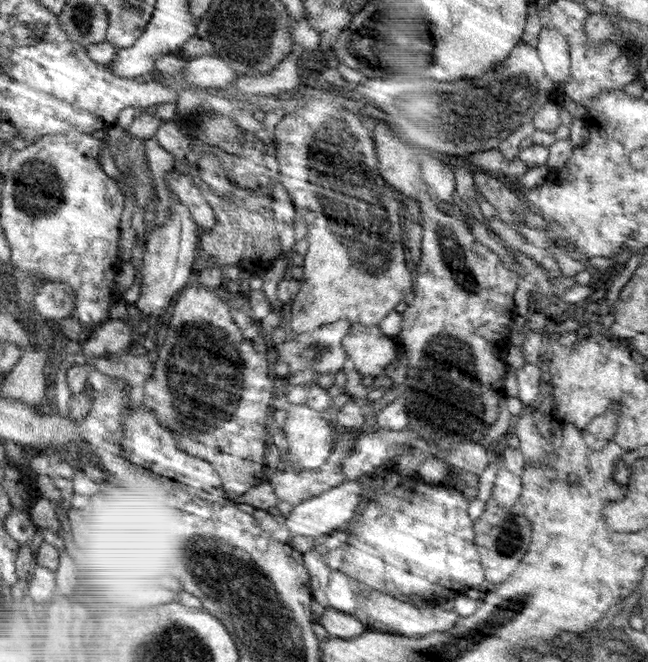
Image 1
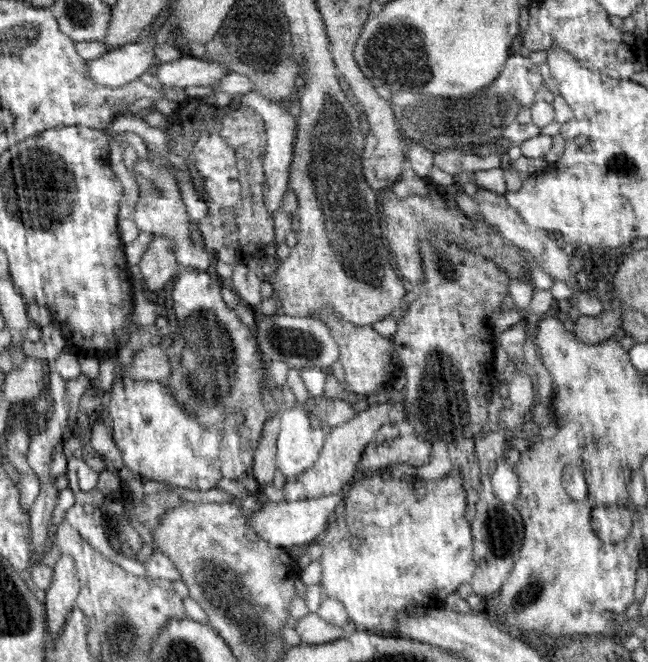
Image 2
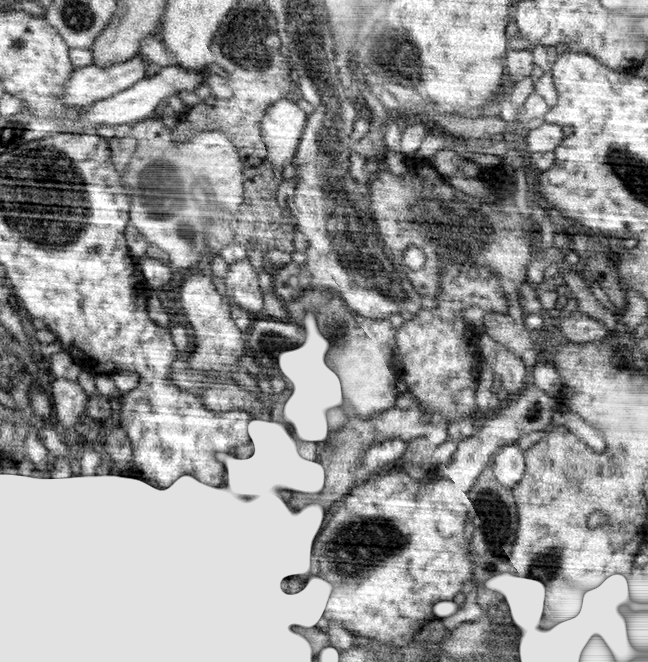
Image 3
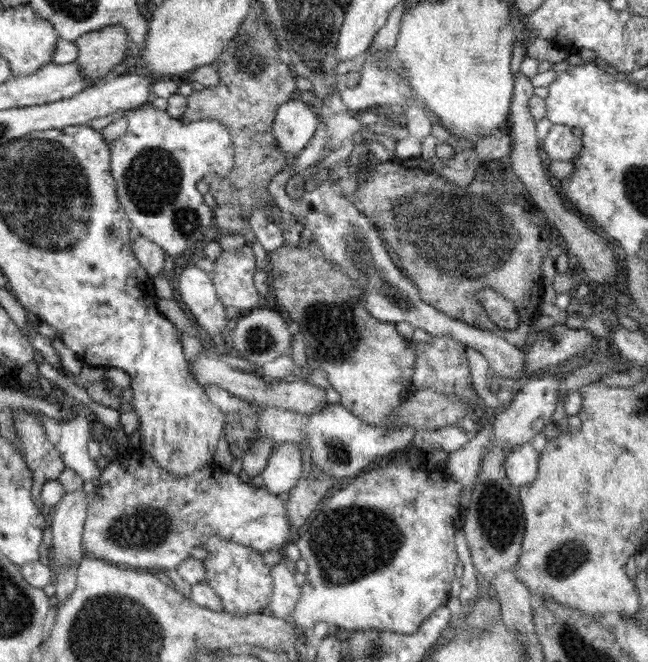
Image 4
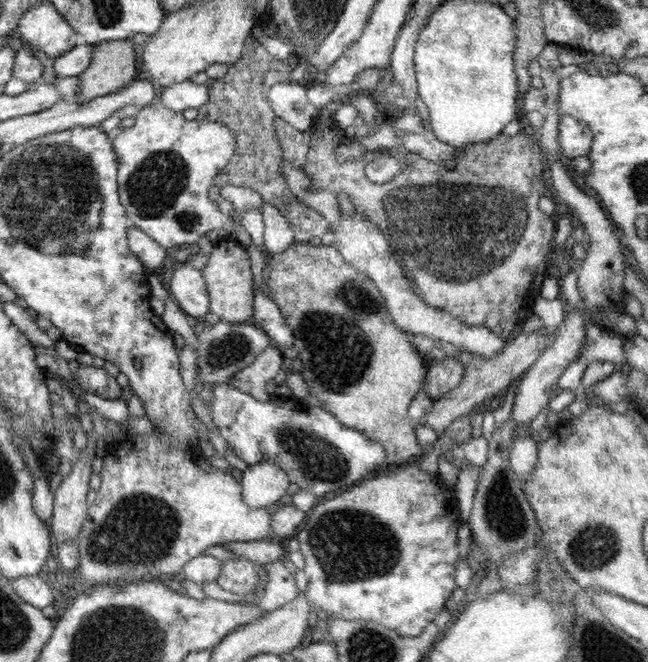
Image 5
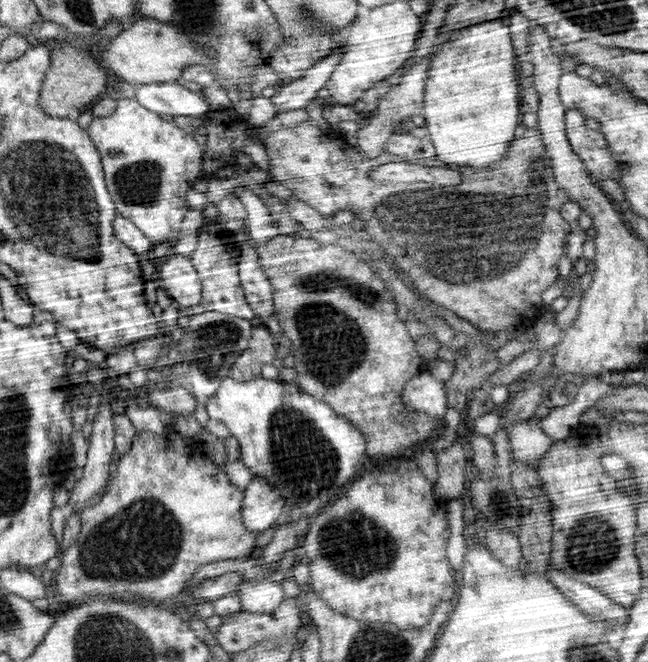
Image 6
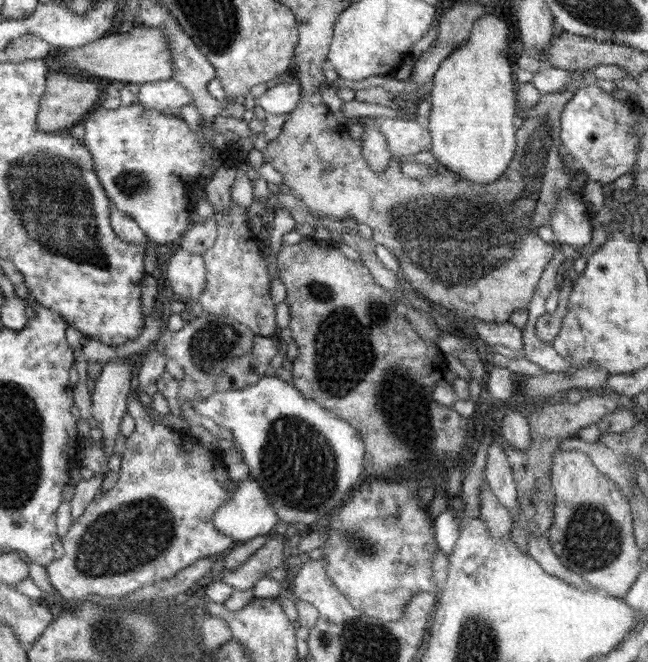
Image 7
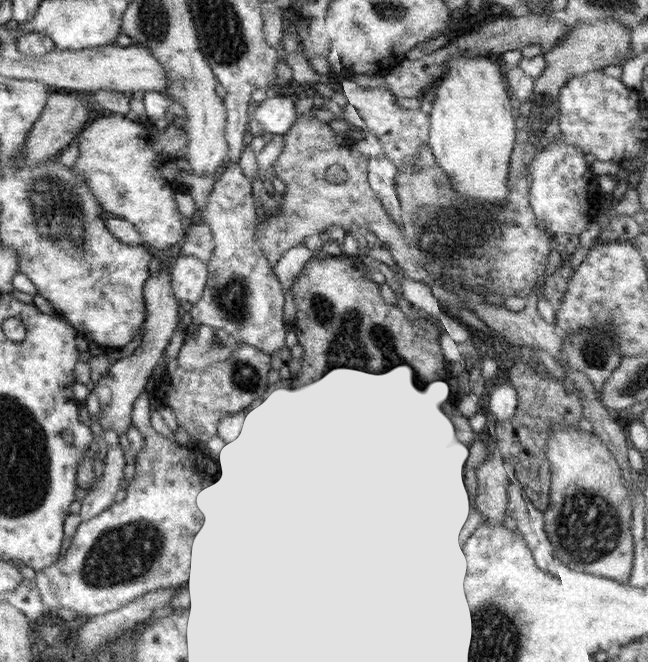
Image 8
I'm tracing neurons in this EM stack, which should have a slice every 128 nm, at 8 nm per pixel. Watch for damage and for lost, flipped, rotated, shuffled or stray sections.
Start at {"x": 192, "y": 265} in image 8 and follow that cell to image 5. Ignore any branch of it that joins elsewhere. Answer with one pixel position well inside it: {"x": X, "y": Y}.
{"x": 187, "y": 284}

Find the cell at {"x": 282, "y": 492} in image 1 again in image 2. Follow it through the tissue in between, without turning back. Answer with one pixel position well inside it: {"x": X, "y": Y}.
{"x": 341, "y": 455}

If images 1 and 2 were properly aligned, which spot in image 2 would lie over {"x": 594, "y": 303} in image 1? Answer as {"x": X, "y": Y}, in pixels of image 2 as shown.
{"x": 586, "y": 294}

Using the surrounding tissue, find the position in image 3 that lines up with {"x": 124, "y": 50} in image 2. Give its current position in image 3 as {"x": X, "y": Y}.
{"x": 128, "y": 57}

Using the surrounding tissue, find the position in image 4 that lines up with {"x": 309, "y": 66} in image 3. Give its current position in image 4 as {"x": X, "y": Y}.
{"x": 313, "y": 73}

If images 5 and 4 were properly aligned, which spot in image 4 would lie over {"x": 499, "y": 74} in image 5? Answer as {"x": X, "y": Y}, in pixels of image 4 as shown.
{"x": 499, "y": 77}

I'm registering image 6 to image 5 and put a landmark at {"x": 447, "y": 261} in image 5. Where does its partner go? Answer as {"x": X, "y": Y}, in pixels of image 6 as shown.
{"x": 448, "y": 259}

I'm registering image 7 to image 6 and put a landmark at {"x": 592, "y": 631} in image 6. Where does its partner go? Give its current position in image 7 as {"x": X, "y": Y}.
{"x": 589, "y": 626}

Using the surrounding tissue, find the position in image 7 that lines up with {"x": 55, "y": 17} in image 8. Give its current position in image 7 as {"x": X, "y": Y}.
{"x": 51, "y": 7}

